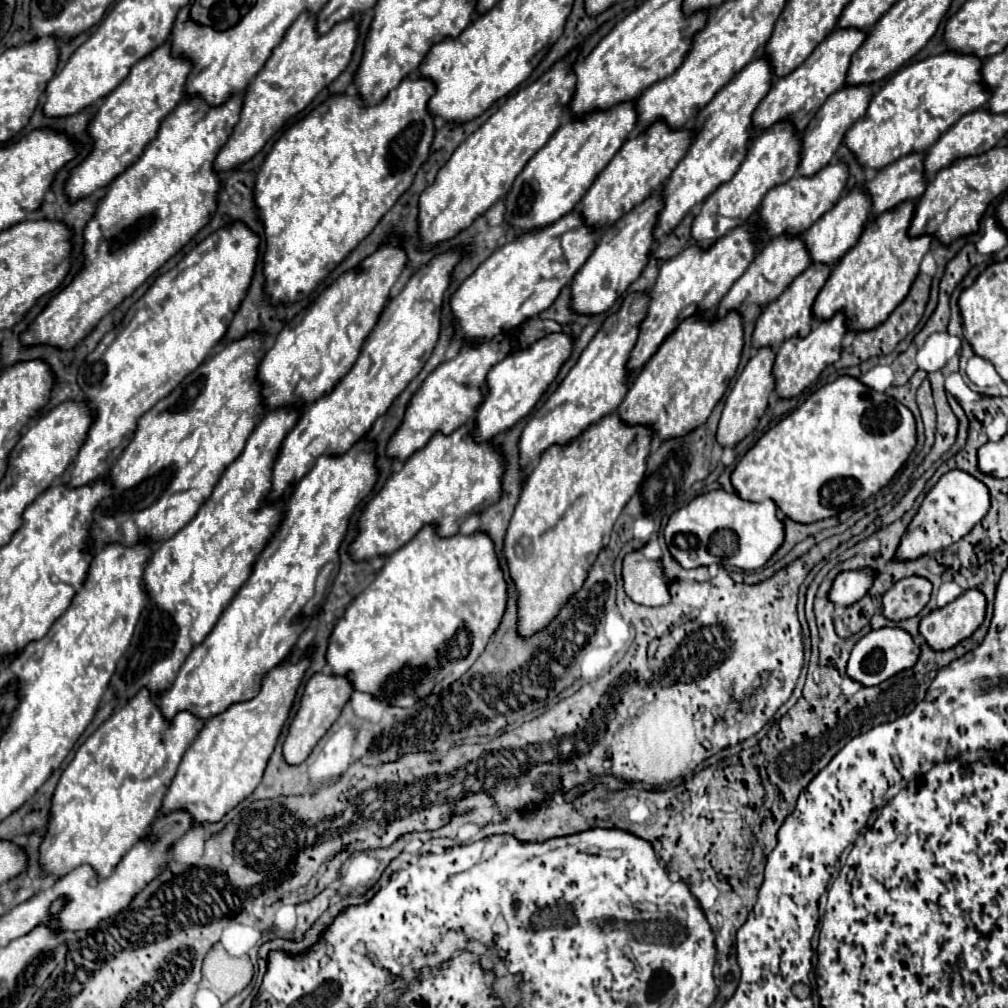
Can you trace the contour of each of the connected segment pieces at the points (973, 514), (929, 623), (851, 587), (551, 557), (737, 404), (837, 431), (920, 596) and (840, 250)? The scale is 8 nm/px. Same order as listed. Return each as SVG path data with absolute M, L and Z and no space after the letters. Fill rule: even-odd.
M953 469L945 473L937 485L927 493L923 499L917 515L909 523L901 545L897 549L897 559L915 559L927 553L935 553L939 549L949 547L951 543L959 541L963 535L967 535L989 511L991 501L989 501L989 489L983 481L977 477L969 475L967 471Z
M979 589L963 591L953 603L933 609L921 619L919 631L935 651L955 647L983 623L987 599Z
M855 569L855 571L839 573L839 577L831 587L829 599L833 603L843 603L843 605L859 601L871 587L871 577L875 577L871 569Z
M605 415L597 425L591 425L575 441L567 445L553 445L541 455L539 463L533 467L523 485L519 503L503 541L503 555L507 559L509 577L517 589L519 637L531 637L543 631L557 617L561 607L583 587L589 567L609 543L609 535L619 513L643 481L649 445L649 429L639 425L629 427L619 421L617 415Z
M759 349L755 353L753 359L749 359L749 363L745 365L743 373L739 375L737 383L733 385L733 389L729 391L727 399L725 399L725 409L723 415L719 419L719 427L717 427L717 443L721 447L735 447L739 441L743 441L749 433L753 433L753 429L757 427L761 415L767 409L767 401L769 395L775 389L775 379L773 379L773 363L775 363L775 353L773 349Z
M839 377L815 391L801 407L771 427L735 467L731 481L747 501L773 499L777 507L799 523L815 523L839 515L845 507L863 503L883 489L901 469L915 447L913 413L885 393L877 393L855 377Z
M919 575L905 577L897 581L883 595L883 615L891 621L901 621L915 617L931 597L931 581Z
M851 189L845 197L841 197L835 203L831 211L827 211L819 221L815 221L815 225L811 225L811 229L807 229L805 233L805 245L807 245L811 263L815 265L825 263L833 267L833 263L837 263L859 241L865 221L869 217L869 209L871 209L869 195L863 189Z

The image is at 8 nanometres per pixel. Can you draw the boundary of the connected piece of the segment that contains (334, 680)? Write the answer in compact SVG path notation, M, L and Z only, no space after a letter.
M315 673L307 681L303 697L301 697L301 703L299 703L299 709L297 709L297 715L291 721L287 739L283 743L283 759L285 759L285 763L299 765L299 763L303 763L311 755L311 751L317 745L317 741L337 721L337 717L339 717L341 709L345 707L345 703L349 701L351 693L353 693L353 689L351 689L351 685L349 685L349 681L345 677L333 677L333 675Z

